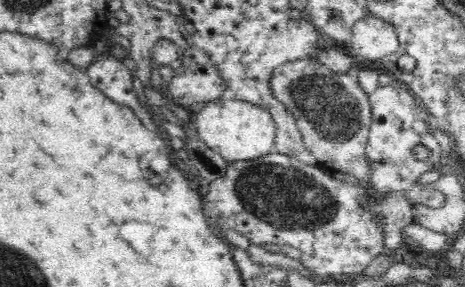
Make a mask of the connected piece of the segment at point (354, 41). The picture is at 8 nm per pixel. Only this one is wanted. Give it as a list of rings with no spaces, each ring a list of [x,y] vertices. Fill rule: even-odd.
[[[367,16],[360,19],[352,29],[348,43],[351,56],[361,55],[365,60],[374,62],[398,50],[394,25],[384,19]]]

